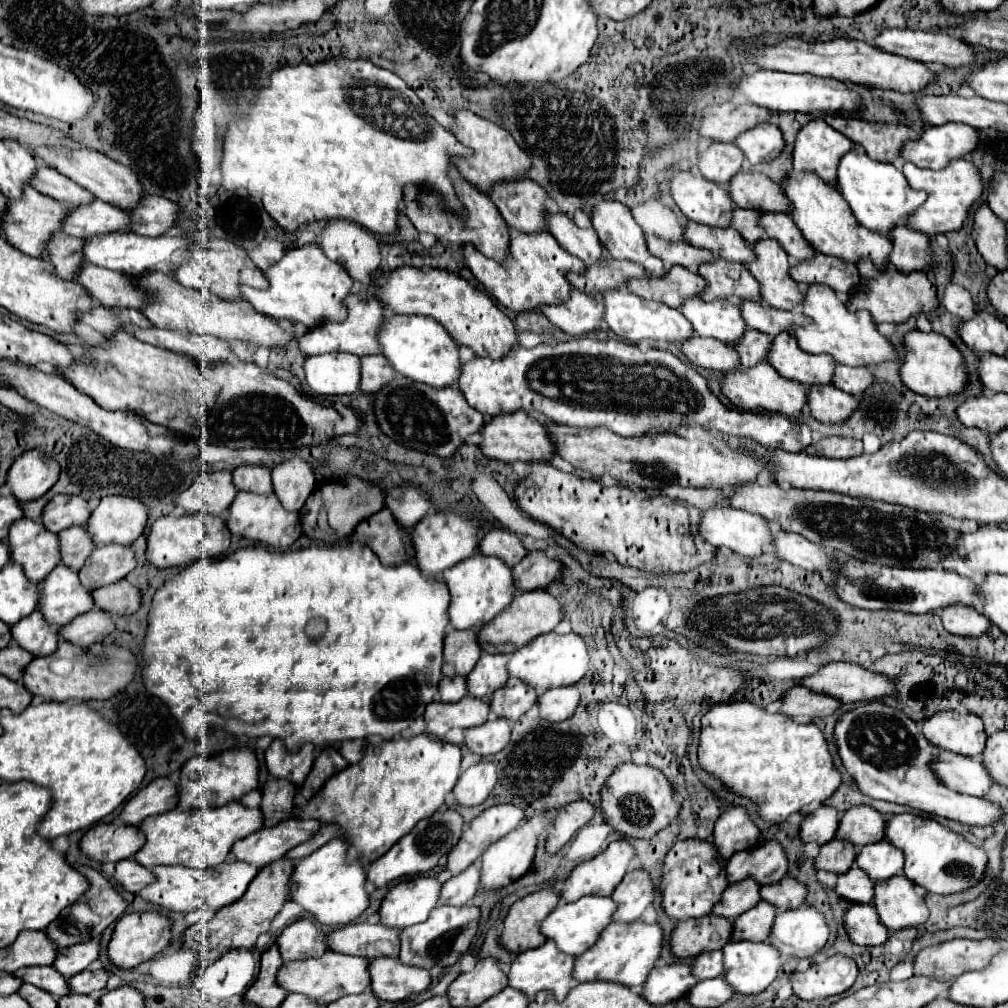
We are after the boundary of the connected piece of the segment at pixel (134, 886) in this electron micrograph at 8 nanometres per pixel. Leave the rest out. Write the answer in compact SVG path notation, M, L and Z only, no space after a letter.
M123 859L121 863L115 865L113 879L125 891L137 893L137 891L141 891L145 885L149 885L153 881L153 873L151 873L151 869L139 865L135 859Z

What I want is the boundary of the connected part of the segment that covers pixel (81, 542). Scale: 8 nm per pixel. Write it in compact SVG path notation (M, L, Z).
M69 527L57 533L57 537L59 537L61 563L73 571L79 571L83 561L95 547L89 533L83 527Z

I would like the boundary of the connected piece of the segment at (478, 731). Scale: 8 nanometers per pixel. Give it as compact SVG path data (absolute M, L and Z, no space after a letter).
M489 719L481 727L465 729L465 745L485 757L485 755L495 755L499 753L511 737L511 727L507 719Z

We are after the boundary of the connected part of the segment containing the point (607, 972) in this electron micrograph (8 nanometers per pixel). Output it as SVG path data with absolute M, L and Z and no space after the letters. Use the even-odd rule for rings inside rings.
M611 923L605 933L597 939L597 945L589 947L583 955L577 957L577 965L573 969L573 979L577 983L585 981L613 981L625 987L641 987L655 967L655 961L661 953L663 931L657 923Z

